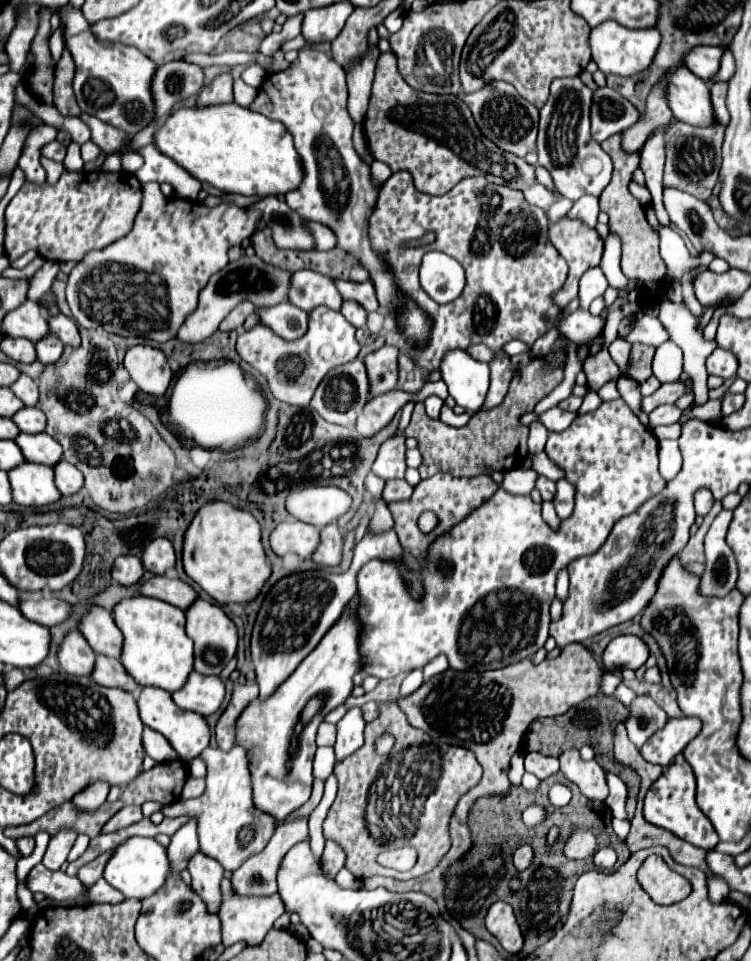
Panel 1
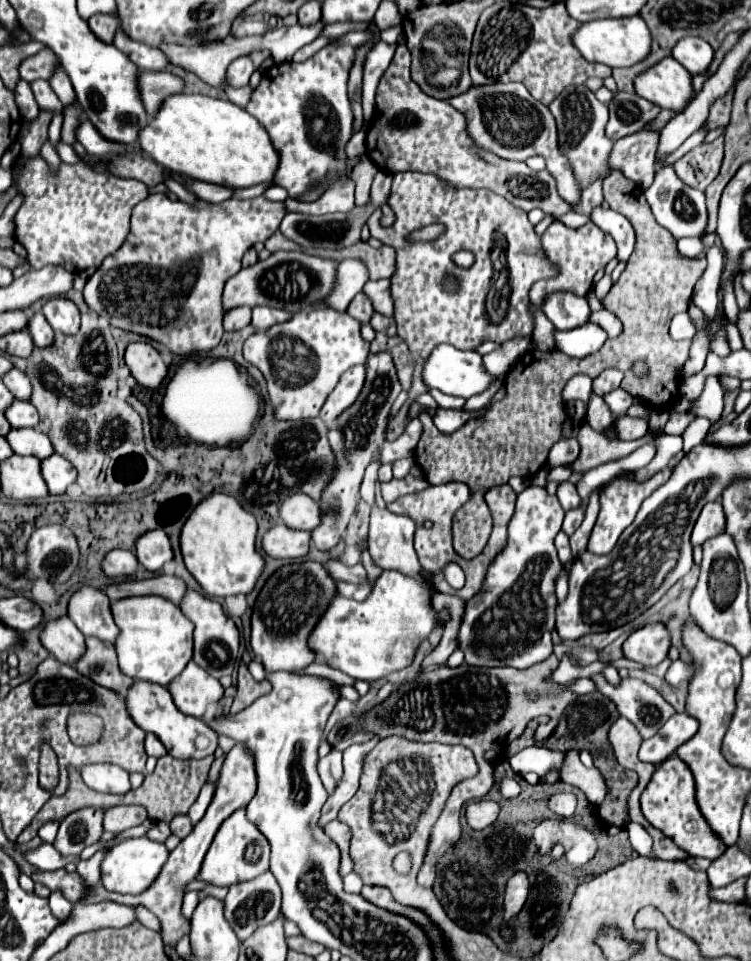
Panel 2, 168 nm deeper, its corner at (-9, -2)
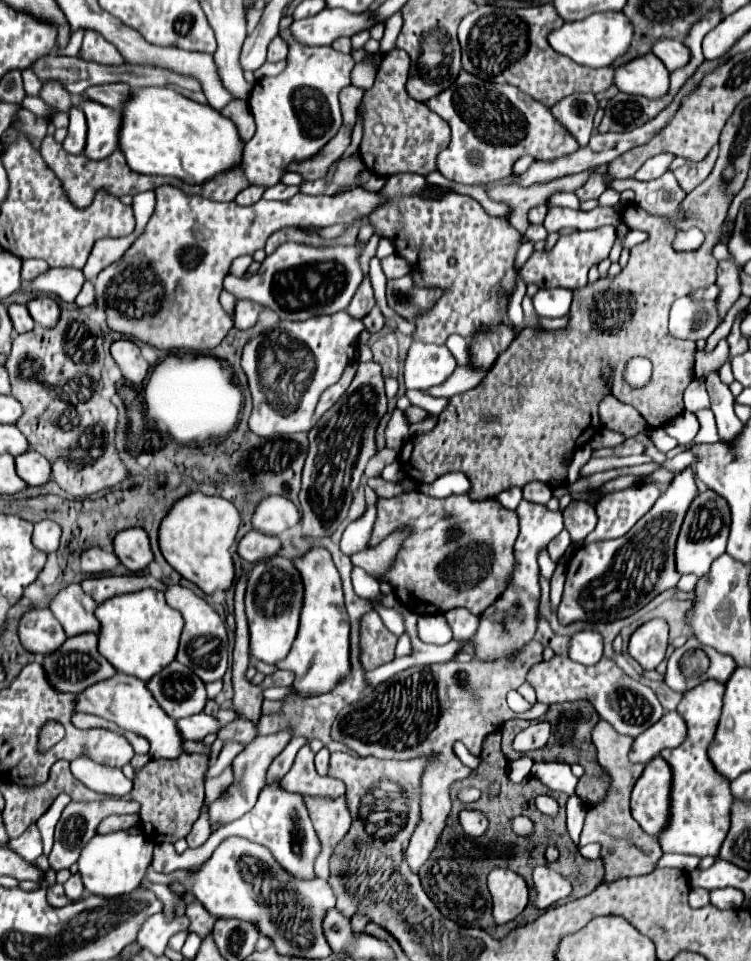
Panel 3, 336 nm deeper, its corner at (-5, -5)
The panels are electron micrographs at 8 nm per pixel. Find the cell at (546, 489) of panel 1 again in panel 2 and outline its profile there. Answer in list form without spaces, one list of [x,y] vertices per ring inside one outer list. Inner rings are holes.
[[[562,481],[558,485],[558,491],[556,491],[556,497],[562,505],[564,511],[570,511],[570,507],[576,507],[578,505],[578,493],[576,493],[576,487],[570,483],[570,481]]]

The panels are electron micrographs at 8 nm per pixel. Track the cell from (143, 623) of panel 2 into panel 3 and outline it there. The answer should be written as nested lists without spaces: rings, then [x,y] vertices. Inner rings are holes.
[[[140,590],[134,594],[114,596],[96,608],[96,618],[100,622],[98,632],[98,652],[122,674],[136,676],[146,682],[168,666],[178,652],[178,638],[182,632],[182,616],[166,606],[164,592],[160,590]]]

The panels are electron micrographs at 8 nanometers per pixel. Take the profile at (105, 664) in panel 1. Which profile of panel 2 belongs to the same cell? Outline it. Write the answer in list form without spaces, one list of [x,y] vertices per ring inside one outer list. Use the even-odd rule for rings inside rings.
[[[86,639],[86,655],[74,667],[94,683],[118,693],[126,693],[134,683],[130,677],[122,675],[114,645],[102,643],[100,639]]]

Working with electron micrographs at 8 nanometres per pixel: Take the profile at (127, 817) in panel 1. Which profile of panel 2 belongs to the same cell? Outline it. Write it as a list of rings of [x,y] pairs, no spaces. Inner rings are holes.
[[[128,805],[128,807],[114,807],[112,811],[106,811],[104,815],[104,831],[120,833],[124,829],[136,827],[148,819],[148,813],[144,807]]]

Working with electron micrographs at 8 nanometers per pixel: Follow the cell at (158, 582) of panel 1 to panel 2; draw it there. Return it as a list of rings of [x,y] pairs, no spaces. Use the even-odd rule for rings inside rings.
[[[158,575],[152,579],[144,579],[144,581],[126,581],[126,583],[110,585],[104,589],[104,593],[112,601],[118,601],[124,597],[134,597],[134,595],[158,595],[176,605],[180,605],[186,591],[188,591],[186,583],[176,575]]]

